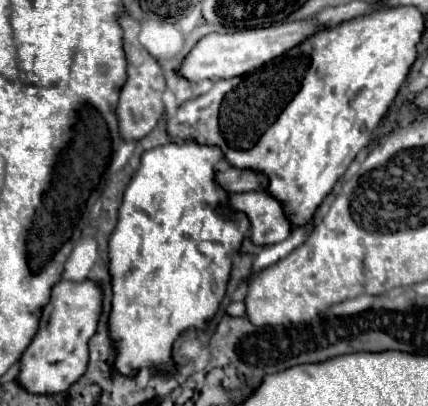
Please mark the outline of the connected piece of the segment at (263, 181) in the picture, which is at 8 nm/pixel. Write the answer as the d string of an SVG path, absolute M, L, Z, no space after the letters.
M235 166L217 172L217 182L235 194L251 192L251 190L267 190L269 186L267 174L249 168L235 168Z

